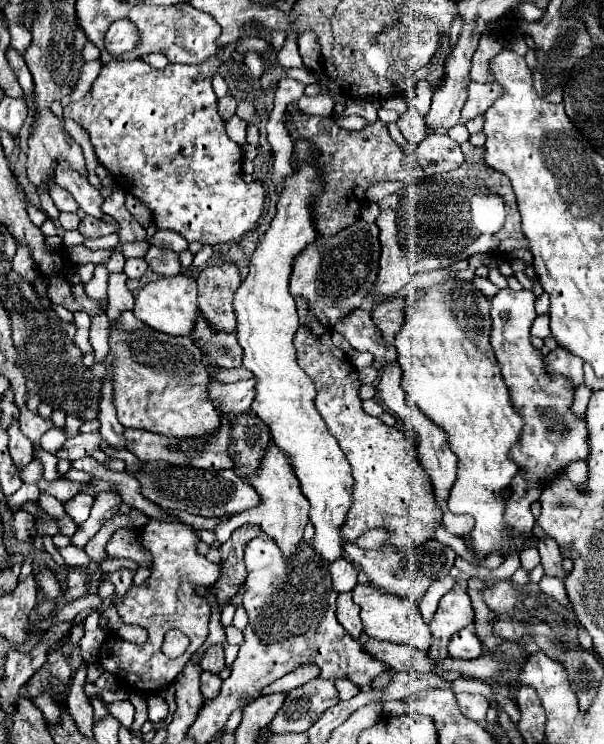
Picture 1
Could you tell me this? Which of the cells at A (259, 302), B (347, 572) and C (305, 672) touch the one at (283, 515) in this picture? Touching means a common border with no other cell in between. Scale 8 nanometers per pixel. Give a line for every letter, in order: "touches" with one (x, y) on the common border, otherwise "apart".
A: touches (295, 475)
B: apart
C: apart

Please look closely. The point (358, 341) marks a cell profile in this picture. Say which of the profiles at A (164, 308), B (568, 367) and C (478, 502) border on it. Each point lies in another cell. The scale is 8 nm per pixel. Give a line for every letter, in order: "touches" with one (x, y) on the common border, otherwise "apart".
A: apart
B: apart
C: touches (395, 350)

